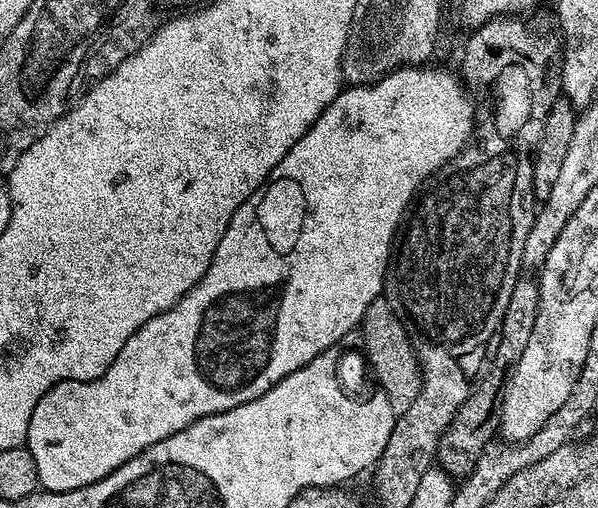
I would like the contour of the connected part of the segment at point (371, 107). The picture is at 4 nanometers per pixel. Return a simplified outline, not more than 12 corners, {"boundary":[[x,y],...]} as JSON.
{"boundary":[[467,85],[350,86],[204,278],[36,402],[45,491],[100,482],[343,343]]}

